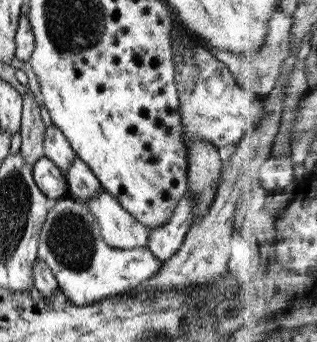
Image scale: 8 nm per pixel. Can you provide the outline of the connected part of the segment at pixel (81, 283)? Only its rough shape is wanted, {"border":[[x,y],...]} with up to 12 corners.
{"border":[[86,205],[46,209],[35,257],[79,306],[130,290],[163,263],[107,246]]}

